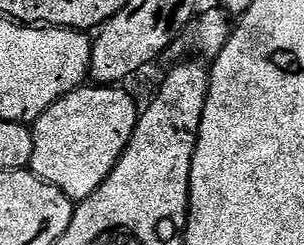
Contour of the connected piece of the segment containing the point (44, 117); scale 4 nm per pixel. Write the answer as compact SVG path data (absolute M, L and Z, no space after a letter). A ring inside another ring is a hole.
M85 84L61 98L47 112L40 114L32 123L35 152L31 156L29 166L34 174L47 184L59 188L69 198L80 200L91 196L107 180L107 176L115 168L115 164L123 156L127 144L137 127L139 106L133 103L131 95L125 88L114 88L109 84Z

